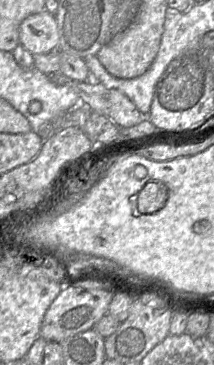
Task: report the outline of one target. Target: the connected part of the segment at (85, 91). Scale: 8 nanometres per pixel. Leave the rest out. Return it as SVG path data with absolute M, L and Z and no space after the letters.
M60 70L47 75L57 85L74 88L79 96L80 105L107 116L119 128L134 126L146 116L118 89L107 88L93 79L86 81L73 80Z

